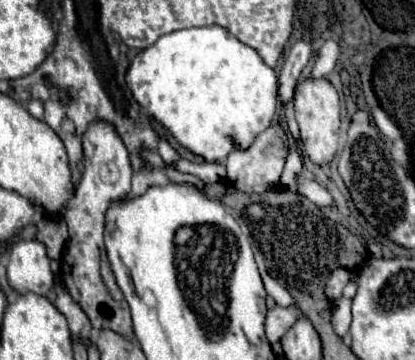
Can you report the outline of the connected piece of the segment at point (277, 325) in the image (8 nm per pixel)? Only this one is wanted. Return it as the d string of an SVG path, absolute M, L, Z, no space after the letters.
M275 306L267 312L267 322L265 322L265 332L267 332L267 340L273 344L277 340L281 340L281 336L293 326L293 322L297 320L297 308L289 306L289 308L281 308Z

